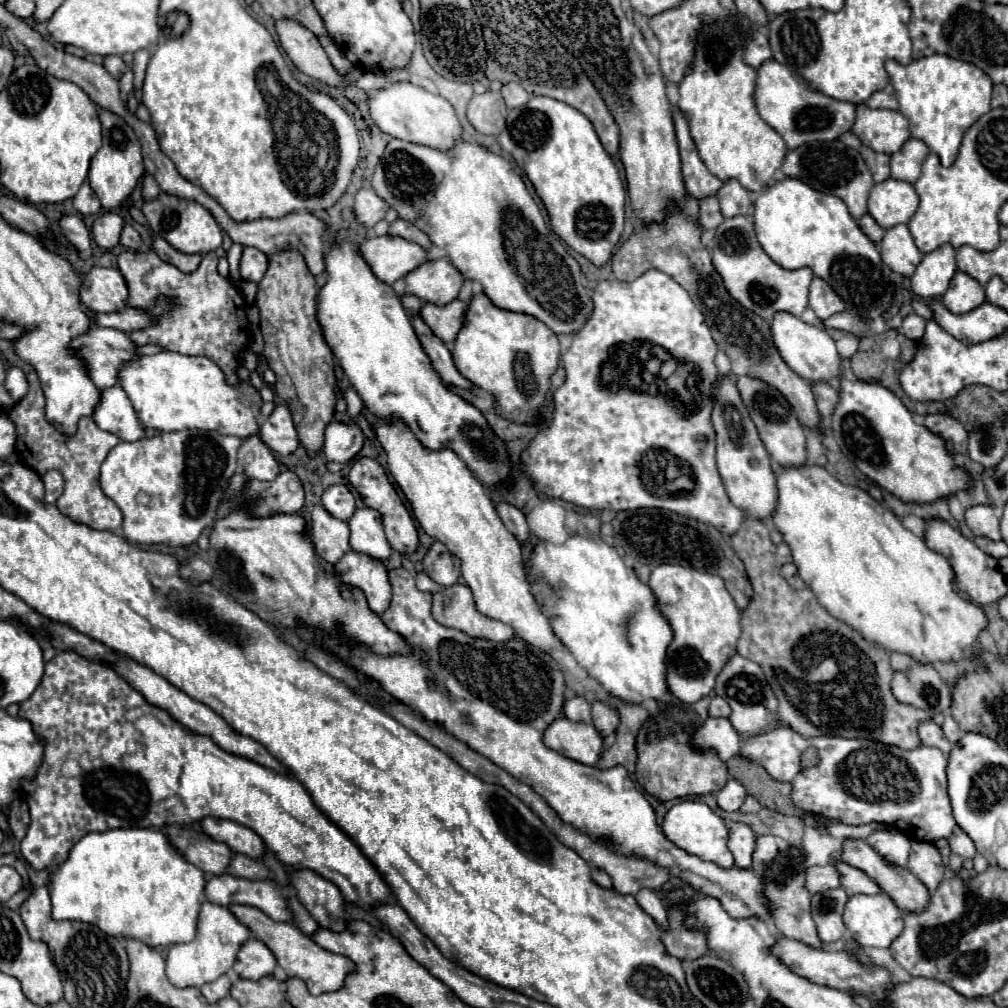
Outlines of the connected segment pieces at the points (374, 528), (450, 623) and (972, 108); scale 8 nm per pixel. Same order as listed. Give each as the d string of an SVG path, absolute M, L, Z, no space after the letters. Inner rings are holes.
M372 508L356 510L354 516L348 520L350 526L350 546L356 552L368 554L376 560L386 560L392 552L384 528L380 522L380 514Z
M454 584L432 594L432 616L448 628L456 628L474 638L492 642L508 642L514 630L498 620L492 620L476 610L472 590L466 584Z
M932 54L906 66L896 60L888 60L886 72L900 102L900 112L910 122L912 138L926 142L926 146L940 156L944 166L952 166L960 150L964 130L990 110L992 80L970 62L956 60L946 54Z

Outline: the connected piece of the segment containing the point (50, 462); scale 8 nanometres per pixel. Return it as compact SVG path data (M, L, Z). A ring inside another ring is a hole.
M32 372L32 376L28 376L28 382L30 382L30 390L26 398L22 398L12 410L8 410L8 418L16 424L16 454L20 462L38 474L46 474L48 470L62 472L66 486L64 486L62 502L58 502L58 510L64 516L68 516L78 524L86 524L94 530L110 530L110 532L118 530L122 526L122 512L108 496L104 496L98 476L100 476L100 466L108 456L108 450L112 450L112 446L116 446L120 438L112 432L100 430L88 416L80 418L78 430L72 436L58 432L44 418L44 394L38 376Z

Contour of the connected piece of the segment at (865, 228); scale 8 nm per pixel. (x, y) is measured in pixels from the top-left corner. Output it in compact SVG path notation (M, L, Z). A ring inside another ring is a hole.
M864 214L864 216L858 220L858 226L862 228L862 232L864 232L874 244L880 244L880 240L882 240L882 236L884 236L884 228L880 228L870 214Z

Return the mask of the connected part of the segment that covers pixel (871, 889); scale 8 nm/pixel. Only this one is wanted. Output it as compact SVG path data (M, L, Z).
M836 862L836 868L840 870L840 880L844 888L850 888L854 894L880 894L880 886L860 868L854 868L846 862Z

